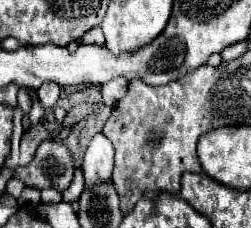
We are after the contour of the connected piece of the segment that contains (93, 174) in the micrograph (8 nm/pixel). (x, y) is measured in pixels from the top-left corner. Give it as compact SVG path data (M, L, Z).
M95 134L85 150L83 174L85 184L95 186L101 180L109 180L113 172L113 146L105 134Z

